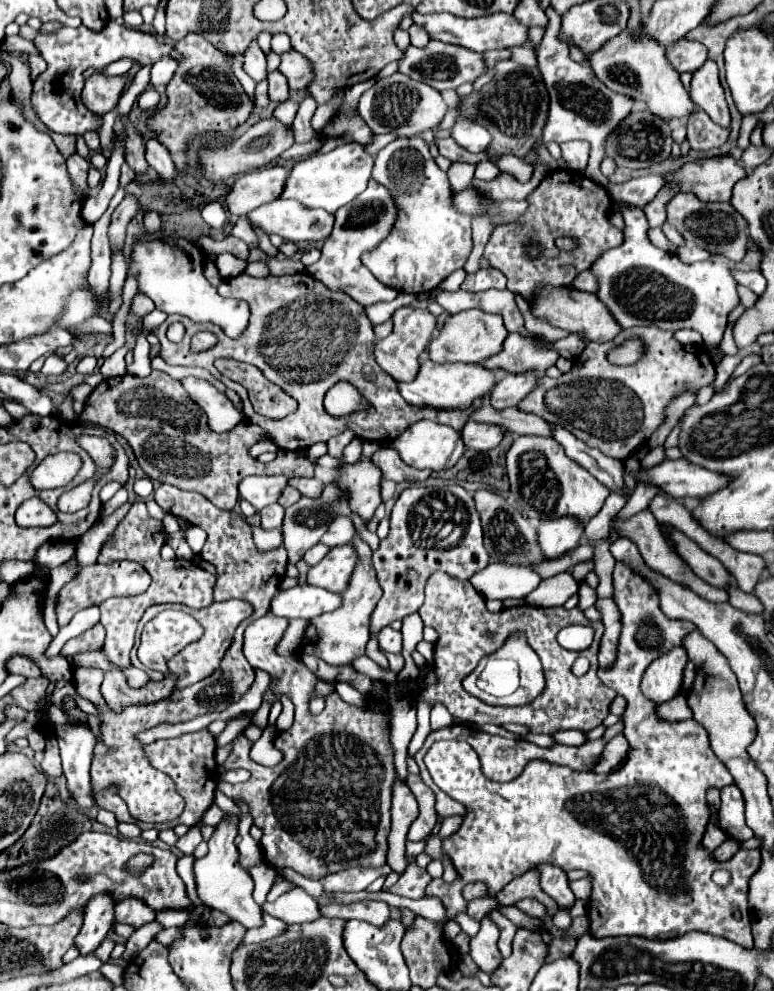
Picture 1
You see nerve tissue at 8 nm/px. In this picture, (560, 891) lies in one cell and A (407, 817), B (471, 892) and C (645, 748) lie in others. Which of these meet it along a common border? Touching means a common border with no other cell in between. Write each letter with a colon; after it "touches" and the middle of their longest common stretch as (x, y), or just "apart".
A: apart
B: apart
C: touches (552, 865)

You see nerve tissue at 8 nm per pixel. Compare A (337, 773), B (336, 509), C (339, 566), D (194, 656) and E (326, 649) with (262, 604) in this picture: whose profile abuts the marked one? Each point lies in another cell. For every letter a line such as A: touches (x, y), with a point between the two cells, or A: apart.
A: touches (262, 616)
B: touches (286, 553)
C: apart
D: touches (239, 598)
E: apart

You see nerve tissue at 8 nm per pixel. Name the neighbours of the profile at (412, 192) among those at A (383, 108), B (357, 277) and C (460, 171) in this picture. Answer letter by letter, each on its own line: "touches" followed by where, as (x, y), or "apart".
A: touches (408, 136)
B: touches (382, 240)
C: touches (449, 181)

